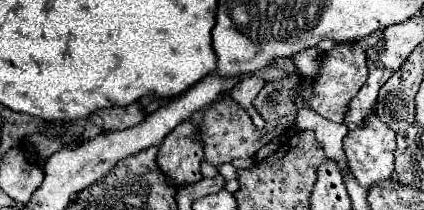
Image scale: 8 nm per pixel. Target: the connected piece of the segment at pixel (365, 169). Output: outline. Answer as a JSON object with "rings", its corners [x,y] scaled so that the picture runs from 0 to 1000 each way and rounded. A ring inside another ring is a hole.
{"rings":[[[882,524],[863,552],[863,581],[854,600],[821,619],[821,638],[811,657],[811,724],[816,724],[816,752],[825,771],[825,800],[830,800],[835,838],[844,848],[844,867],[863,895],[873,895],[892,857],[920,857],[925,848],[929,705],[934,705],[929,629],[887,552]]]}

